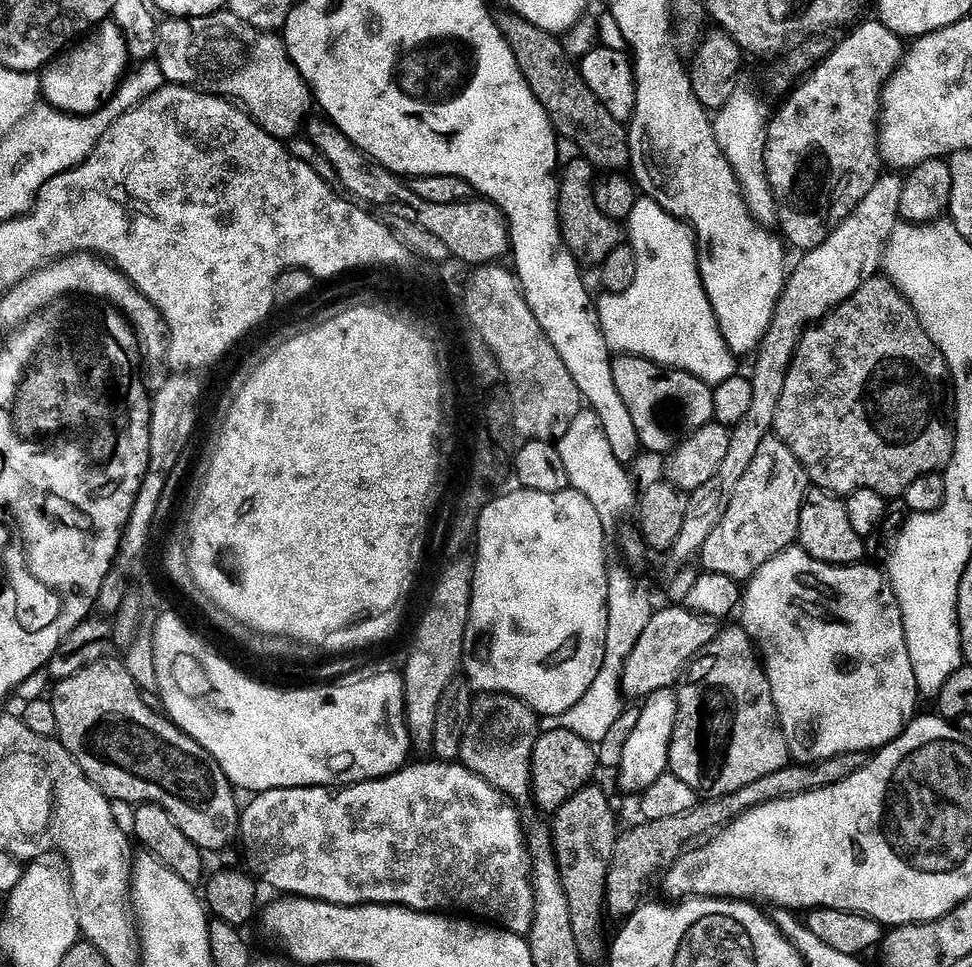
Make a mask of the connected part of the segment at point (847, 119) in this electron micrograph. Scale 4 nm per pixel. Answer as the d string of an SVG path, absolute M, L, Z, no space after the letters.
M872 18L854 29L844 41L840 40L832 53L791 89L793 92L789 94L788 101L769 119L765 148L766 188L776 199L776 216L784 231L783 239L789 245L792 243L799 250L822 246L831 232L862 202L862 198L870 194L874 182L881 176L878 135L881 92L905 55L905 41L895 36L879 19Z

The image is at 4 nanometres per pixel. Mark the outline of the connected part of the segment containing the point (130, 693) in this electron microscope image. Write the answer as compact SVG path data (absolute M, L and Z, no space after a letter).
M105 656L86 670L57 681L54 687L56 689L50 694L50 701L57 722L59 747L61 744L74 759L75 767L85 772L90 783L103 789L109 800L121 800L124 804L132 804L131 806L153 804L161 807L190 842L208 854L237 839L242 808L239 803L236 805L234 785L208 752L197 746L187 735L177 731L176 725L163 713L156 714L148 706L145 701L147 699L121 659L118 661Z

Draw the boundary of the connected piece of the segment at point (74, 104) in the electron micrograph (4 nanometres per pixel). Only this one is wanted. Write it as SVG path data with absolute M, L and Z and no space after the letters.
M113 20L104 21L95 29L93 38L75 45L41 71L41 95L61 113L70 116L93 114L116 93L127 73L130 55L126 37L119 25Z

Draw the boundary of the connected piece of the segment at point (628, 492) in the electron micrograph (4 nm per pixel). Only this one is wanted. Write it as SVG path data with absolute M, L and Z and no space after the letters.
M581 409L556 445L562 462L565 463L571 489L587 498L602 518L605 529L612 530L631 506L633 509L638 500L638 492L637 489L634 490L629 476L625 473L625 467L616 460L599 416L592 409Z

